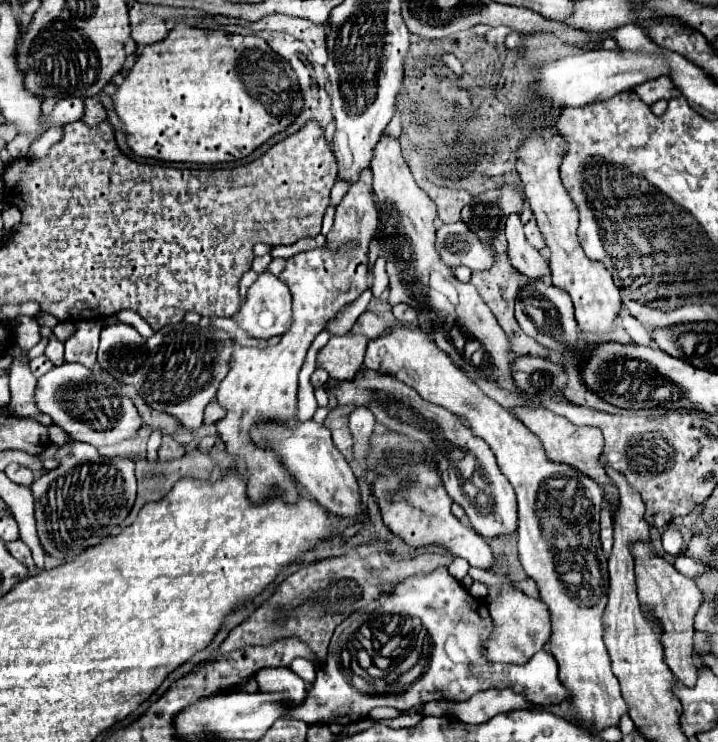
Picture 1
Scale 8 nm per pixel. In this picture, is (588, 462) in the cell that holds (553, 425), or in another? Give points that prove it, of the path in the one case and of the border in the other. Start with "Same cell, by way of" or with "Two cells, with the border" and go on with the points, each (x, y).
Same cell, by way of (564, 448)

